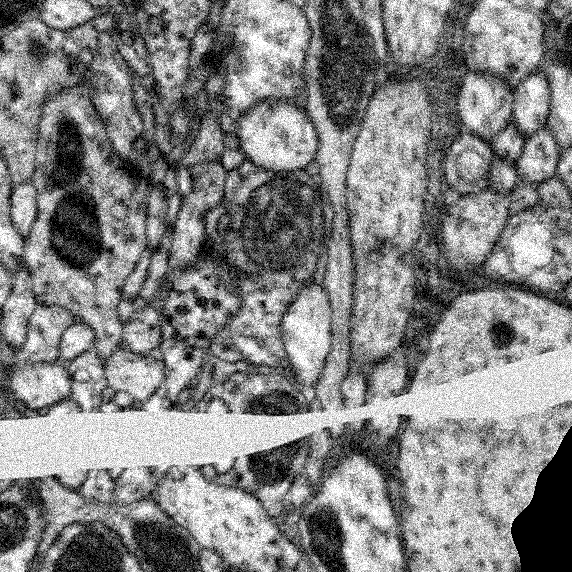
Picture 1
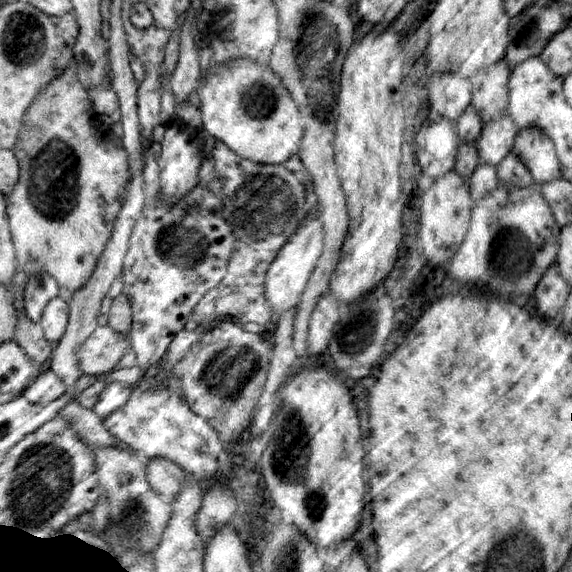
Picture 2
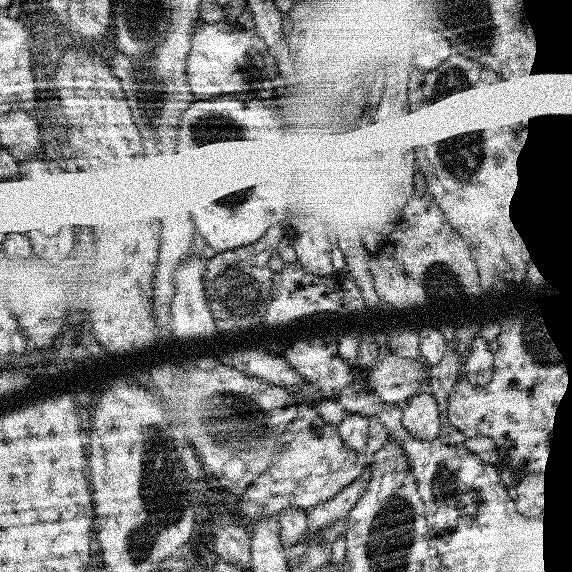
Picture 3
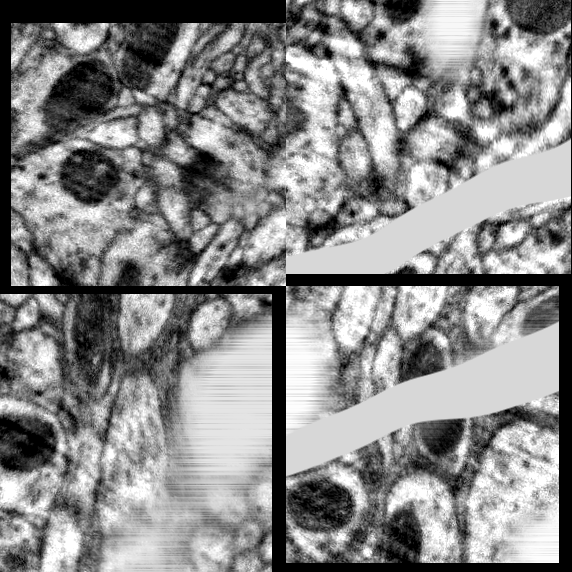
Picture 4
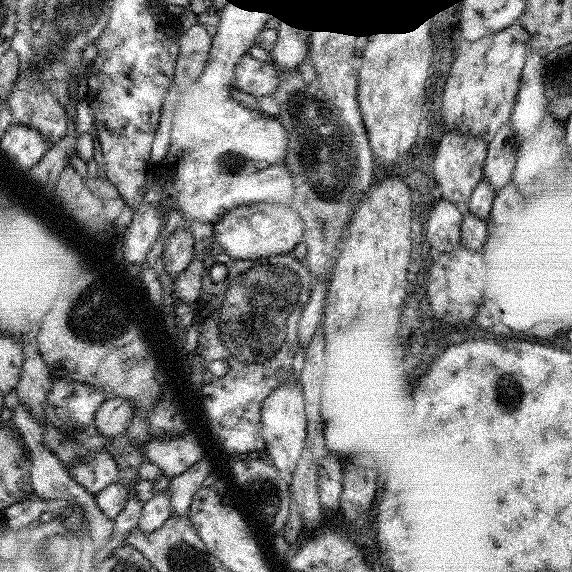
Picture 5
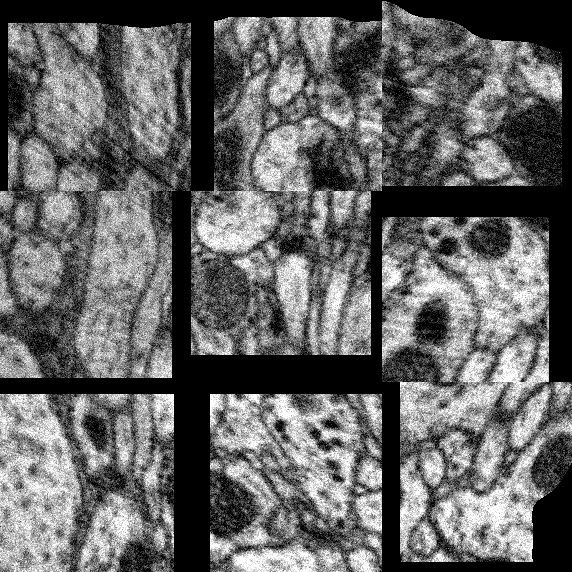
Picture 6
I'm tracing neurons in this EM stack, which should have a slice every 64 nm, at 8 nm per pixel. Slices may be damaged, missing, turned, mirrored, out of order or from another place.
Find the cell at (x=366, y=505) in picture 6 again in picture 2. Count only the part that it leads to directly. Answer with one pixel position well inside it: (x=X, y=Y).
(x=101, y=352)

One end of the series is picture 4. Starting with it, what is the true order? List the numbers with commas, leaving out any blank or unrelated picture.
4, 3, 2, 6, 1, 5

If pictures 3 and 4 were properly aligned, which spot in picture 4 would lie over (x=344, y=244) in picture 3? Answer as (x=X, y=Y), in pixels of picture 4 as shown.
(x=229, y=245)

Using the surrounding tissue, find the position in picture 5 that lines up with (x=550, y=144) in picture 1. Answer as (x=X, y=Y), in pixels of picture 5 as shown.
(x=514, y=208)

